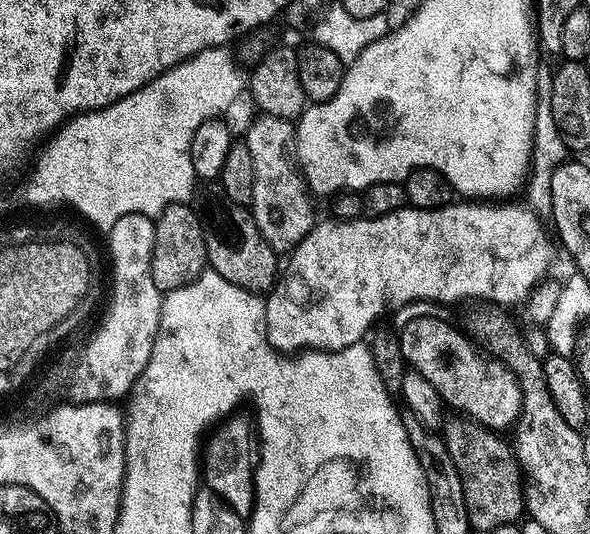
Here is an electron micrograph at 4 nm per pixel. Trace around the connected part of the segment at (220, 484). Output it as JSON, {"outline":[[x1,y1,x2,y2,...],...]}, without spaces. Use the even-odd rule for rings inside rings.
{"outline":[[233,413,220,420,211,428,210,434,202,443,202,483,223,499,231,507,234,513,242,517,251,516,252,508,256,501,257,484,254,482,254,467,252,471,252,431,254,435,254,423,241,413]]}

